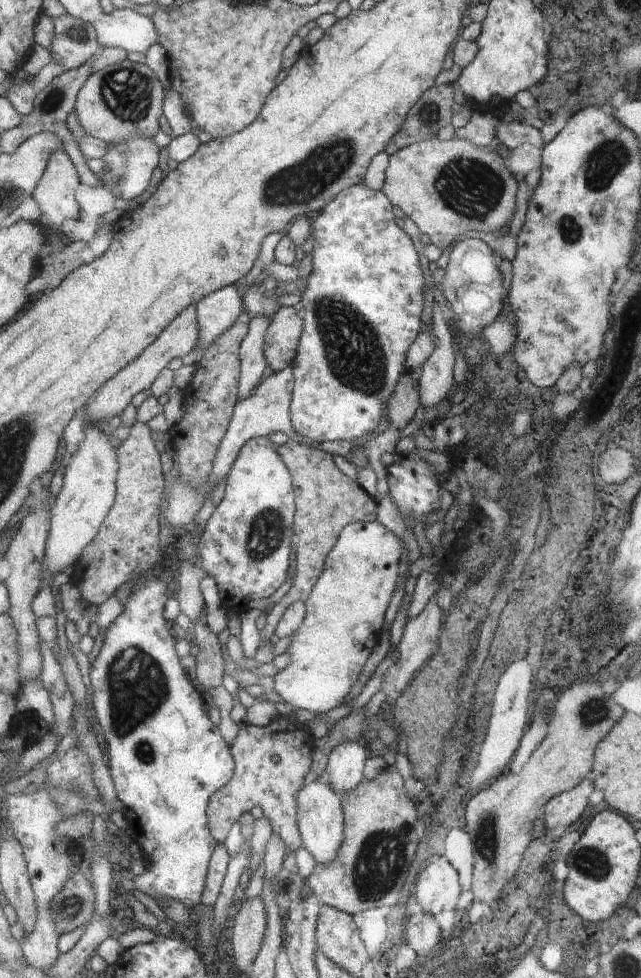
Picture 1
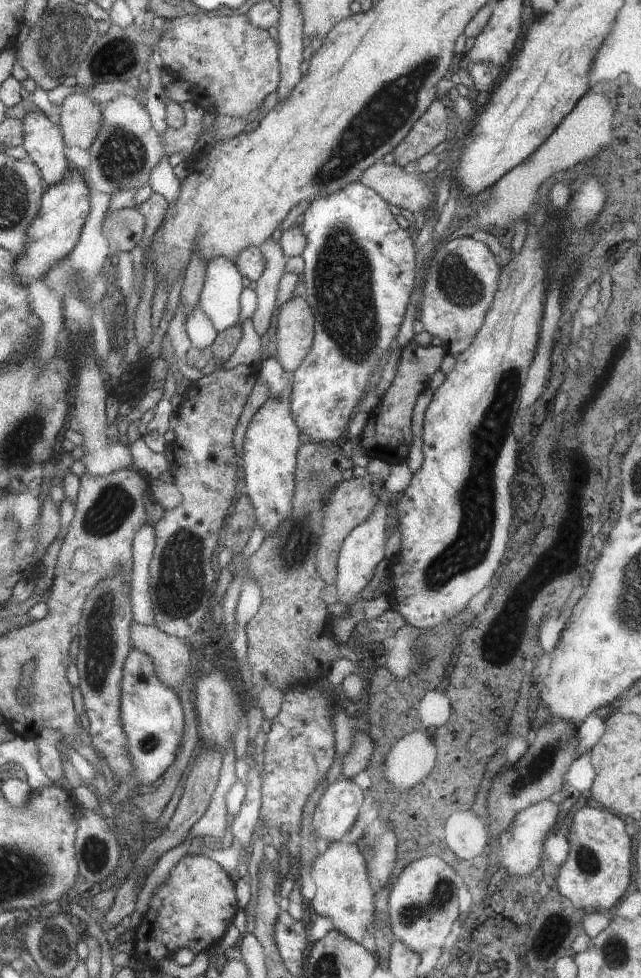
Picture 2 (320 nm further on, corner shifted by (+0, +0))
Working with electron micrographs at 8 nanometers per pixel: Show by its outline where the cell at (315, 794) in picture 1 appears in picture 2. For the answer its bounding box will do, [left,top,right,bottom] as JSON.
[311,840,376,944]

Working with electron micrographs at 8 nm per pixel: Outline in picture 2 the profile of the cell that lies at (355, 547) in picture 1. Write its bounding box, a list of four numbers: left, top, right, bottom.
[335,500,390,608]

